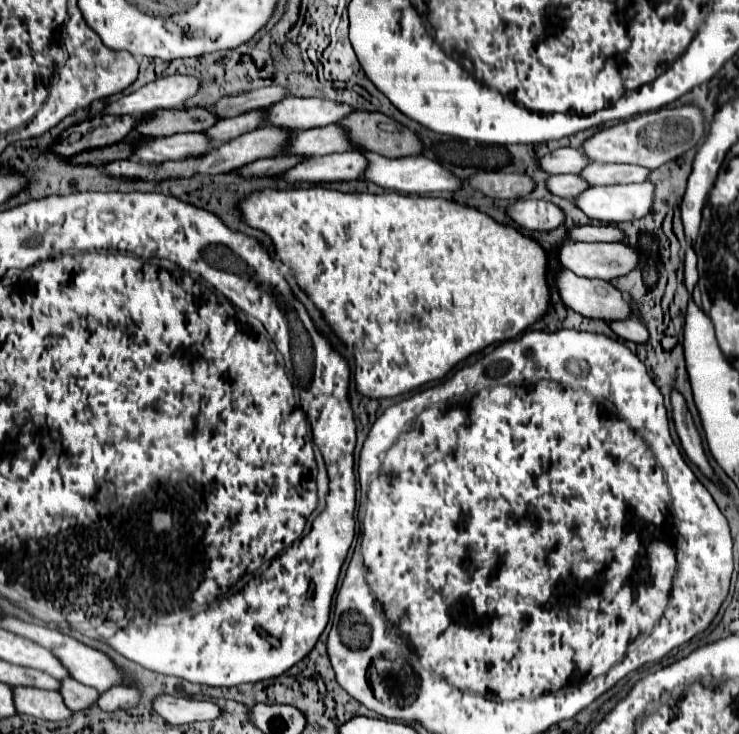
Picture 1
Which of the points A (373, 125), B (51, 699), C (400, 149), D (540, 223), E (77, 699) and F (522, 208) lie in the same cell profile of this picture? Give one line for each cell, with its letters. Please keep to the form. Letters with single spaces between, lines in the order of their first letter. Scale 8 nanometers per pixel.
A C
B
D F
E

